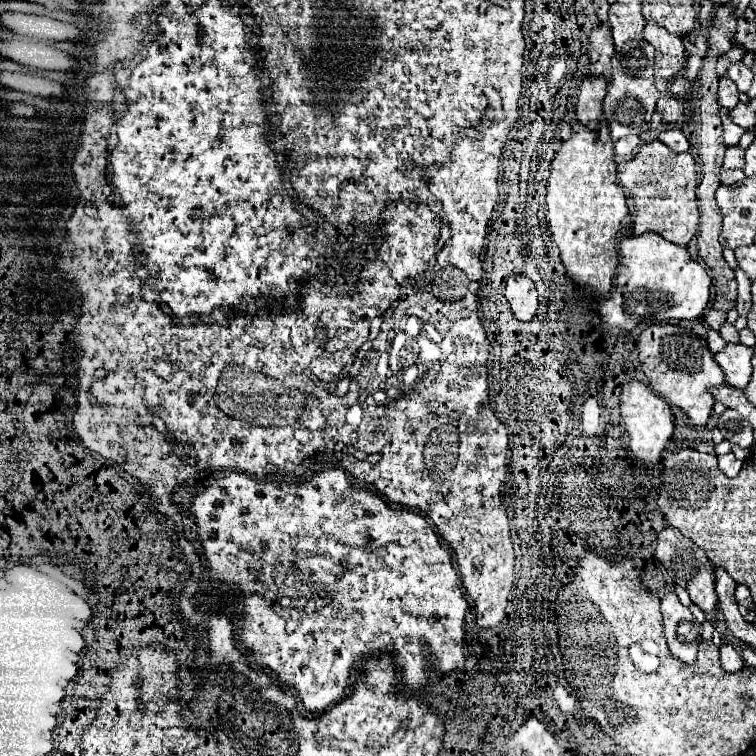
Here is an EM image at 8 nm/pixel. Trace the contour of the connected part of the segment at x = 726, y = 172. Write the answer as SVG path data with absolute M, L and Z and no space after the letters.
M722 167L722 173L720 173L720 183L722 185L732 185L736 181L744 179L744 171L742 169L724 169Z

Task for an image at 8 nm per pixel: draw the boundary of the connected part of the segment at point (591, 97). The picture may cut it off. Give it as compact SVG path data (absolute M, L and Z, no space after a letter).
M588 77L582 81L580 97L576 103L578 121L588 129L598 133L602 123L602 101L606 95L606 79L604 77Z

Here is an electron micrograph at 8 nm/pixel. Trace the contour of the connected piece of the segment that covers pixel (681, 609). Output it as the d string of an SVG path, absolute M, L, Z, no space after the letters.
M668 593L662 599L662 617L664 635L672 655L690 665L696 659L698 645L702 643L702 625L674 593Z

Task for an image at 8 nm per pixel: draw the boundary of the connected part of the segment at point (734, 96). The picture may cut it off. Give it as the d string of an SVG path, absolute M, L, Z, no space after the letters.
M726 75L720 77L720 89L718 89L718 103L726 109L734 109L740 101L738 101L738 89L734 85L732 79L728 79Z

